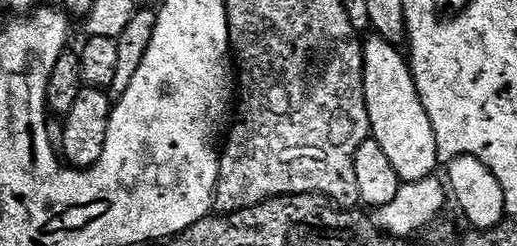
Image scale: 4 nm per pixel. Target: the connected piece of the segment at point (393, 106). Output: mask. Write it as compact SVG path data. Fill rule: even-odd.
M371 36L371 41L368 40L362 47L362 58L364 59L364 91L366 92L366 102L368 103L368 115L370 116L370 132L372 134L372 140L376 143L380 143L380 147L384 147L384 155L388 155L388 160L392 162L392 167L396 167L396 175L399 182L405 183L408 181L419 181L425 177L431 176L435 172L436 167L439 168L440 162L438 160L438 148L436 147L436 135L432 131L432 123L428 119L428 111L424 111L424 103L420 99L420 95L416 91L416 83L414 77L410 73L409 60L398 50L399 46L392 41L385 41L382 36Z

